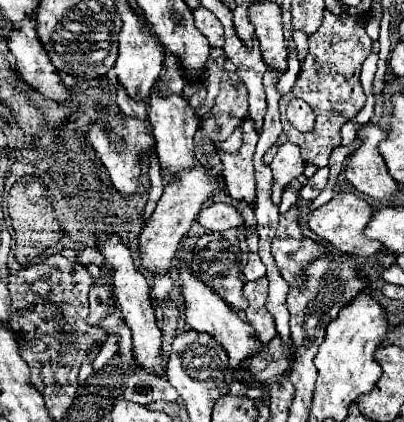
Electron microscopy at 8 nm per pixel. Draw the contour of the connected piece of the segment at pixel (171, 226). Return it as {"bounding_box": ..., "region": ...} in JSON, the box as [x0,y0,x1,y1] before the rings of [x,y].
{"bounding_box":[139,165,223,275],"region":[[[205,165],[185,169],[185,171],[181,171],[181,177],[177,177],[165,185],[163,197],[159,199],[151,221],[147,223],[147,227],[139,235],[139,253],[141,253],[143,265],[151,273],[163,275],[169,271],[169,263],[175,257],[175,251],[179,247],[181,237],[189,231],[189,227],[191,227],[193,219],[199,215],[203,203],[209,197],[213,197],[215,193],[219,193],[221,187],[223,185],[221,185],[221,181],[217,181],[217,177],[215,179],[209,177],[209,167],[205,167]]]}

